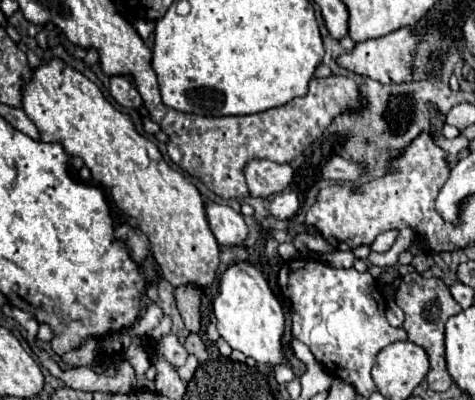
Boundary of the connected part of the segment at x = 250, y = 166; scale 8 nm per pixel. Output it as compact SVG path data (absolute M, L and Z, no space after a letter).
M250 160L244 168L250 196L274 196L290 184L292 166L276 164L272 160Z

